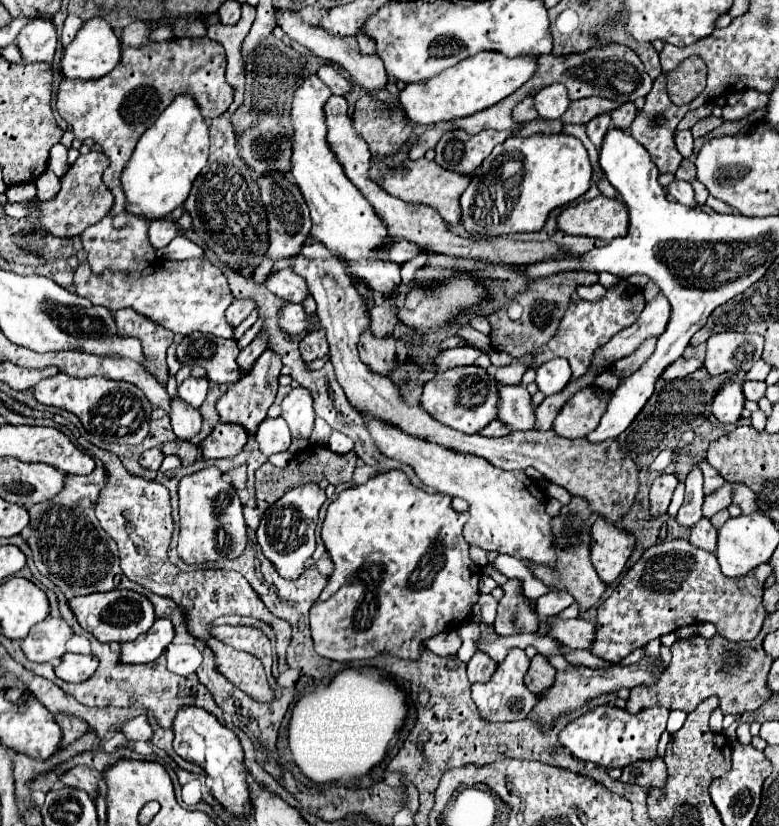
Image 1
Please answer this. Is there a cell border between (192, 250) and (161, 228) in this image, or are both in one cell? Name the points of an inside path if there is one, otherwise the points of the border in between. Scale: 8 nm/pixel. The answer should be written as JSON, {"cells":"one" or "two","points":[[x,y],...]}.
{"cells":"two","points":[[157,250],[167,247],[179,235]]}

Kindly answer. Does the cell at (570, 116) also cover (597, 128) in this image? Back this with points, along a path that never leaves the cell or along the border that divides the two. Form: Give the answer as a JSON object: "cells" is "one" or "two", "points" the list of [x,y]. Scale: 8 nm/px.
{"cells":"two","points":[[585,124],[588,123],[588,121],[594,119],[594,117],[598,117],[598,115],[603,115],[604,113],[610,114]]}

